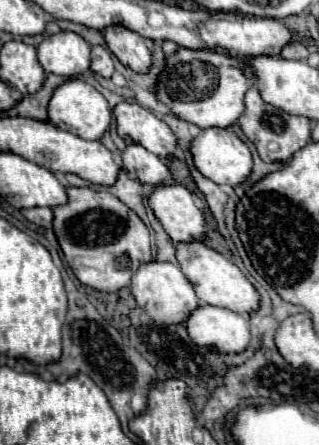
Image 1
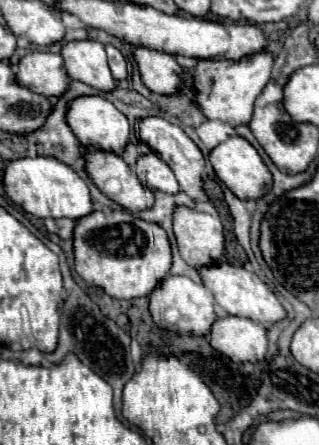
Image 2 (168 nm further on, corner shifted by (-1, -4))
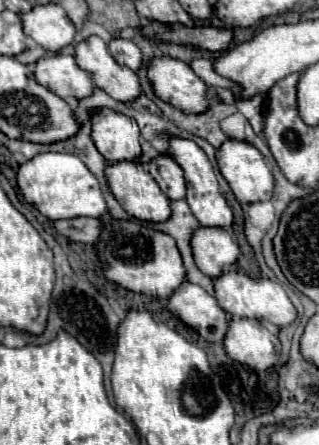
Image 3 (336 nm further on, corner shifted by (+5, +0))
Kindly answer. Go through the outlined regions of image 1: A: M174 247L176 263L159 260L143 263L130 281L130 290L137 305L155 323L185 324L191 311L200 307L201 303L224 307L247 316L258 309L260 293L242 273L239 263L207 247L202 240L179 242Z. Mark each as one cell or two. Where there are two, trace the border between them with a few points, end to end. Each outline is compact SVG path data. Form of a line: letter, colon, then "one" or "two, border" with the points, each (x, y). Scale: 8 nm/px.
A: two, border (176, 263), (190, 283), (194, 294), (201, 302)

